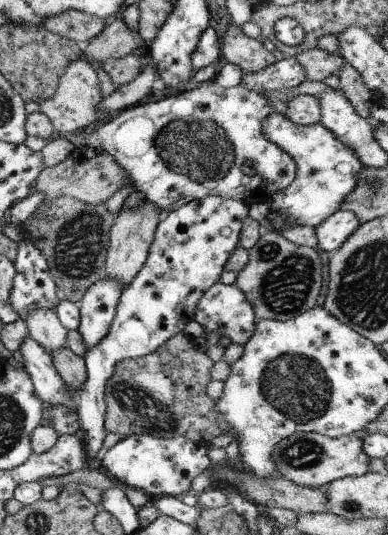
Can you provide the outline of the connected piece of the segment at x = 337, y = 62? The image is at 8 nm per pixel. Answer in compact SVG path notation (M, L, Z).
M316 45L294 56L295 61L303 67L305 79L323 81L327 75L337 75L342 67L343 59L339 55L331 55Z

